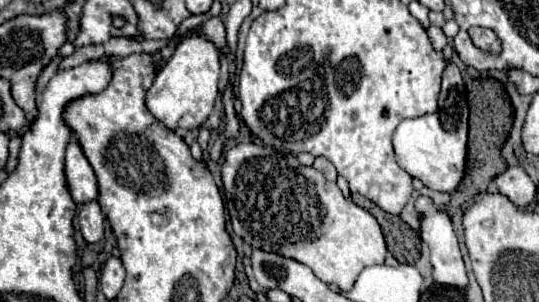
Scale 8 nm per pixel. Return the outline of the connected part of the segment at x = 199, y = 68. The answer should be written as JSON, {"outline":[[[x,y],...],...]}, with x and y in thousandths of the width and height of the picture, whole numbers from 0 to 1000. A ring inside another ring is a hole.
{"outline":[[[371,116],[341,129],[312,209],[293,235],[282,288],[271,308],[275,368],[304,407],[312,427],[367,427],[382,407],[397,361],[404,321],[404,255],[408,255],[408,182],[404,162]]]}

